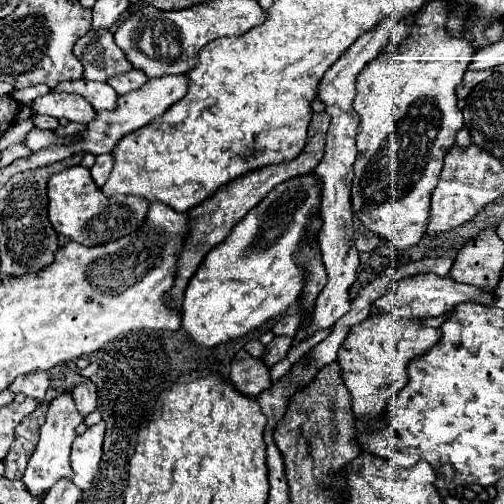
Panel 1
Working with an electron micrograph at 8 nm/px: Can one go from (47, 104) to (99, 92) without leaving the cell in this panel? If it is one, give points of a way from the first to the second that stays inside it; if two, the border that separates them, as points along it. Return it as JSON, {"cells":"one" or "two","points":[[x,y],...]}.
{"cells":"two","points":[[55,90],[55,92],[81,95],[92,107],[95,107],[97,112]]}

